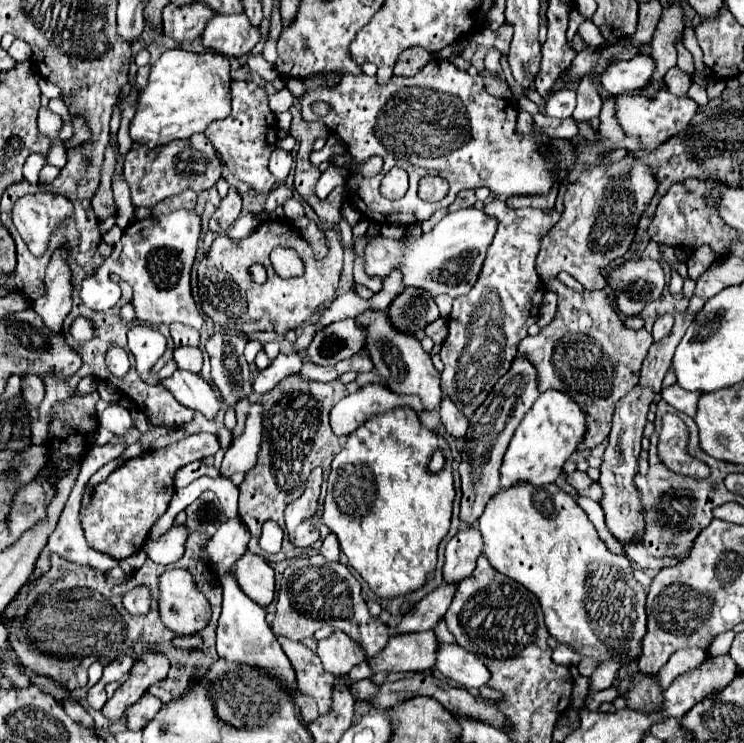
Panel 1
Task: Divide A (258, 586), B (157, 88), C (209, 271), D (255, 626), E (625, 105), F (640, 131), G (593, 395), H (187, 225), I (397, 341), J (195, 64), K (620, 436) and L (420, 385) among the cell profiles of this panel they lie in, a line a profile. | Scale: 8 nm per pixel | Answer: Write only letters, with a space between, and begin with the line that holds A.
A
B J
C
D
E F
G
H
I L
K

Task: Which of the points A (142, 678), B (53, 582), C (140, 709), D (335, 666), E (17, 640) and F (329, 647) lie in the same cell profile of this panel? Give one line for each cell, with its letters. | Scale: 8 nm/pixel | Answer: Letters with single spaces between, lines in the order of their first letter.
A
B E
C
D F

